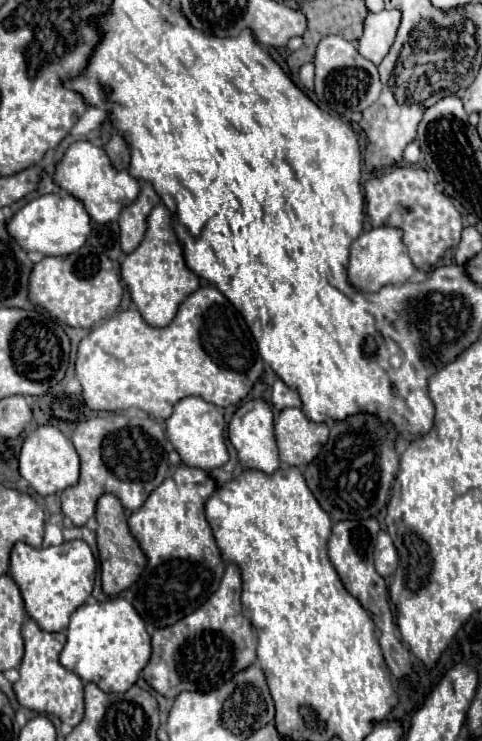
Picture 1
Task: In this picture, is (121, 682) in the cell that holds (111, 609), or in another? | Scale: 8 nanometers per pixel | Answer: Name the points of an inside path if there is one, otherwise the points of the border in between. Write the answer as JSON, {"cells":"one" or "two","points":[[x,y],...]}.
{"cells":"one","points":[[112,630],[119,633],[119,667]]}

